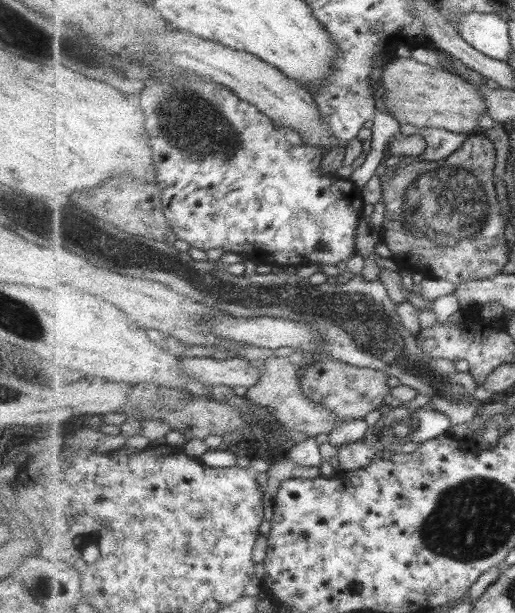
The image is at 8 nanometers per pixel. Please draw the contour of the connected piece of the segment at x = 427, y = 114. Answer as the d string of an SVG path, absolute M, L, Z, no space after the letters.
M392 56L386 61L381 75L384 105L389 115L401 124L415 127L435 127L451 133L479 133L479 115L488 113L487 104L476 84L463 76L440 67L425 65L410 58Z

